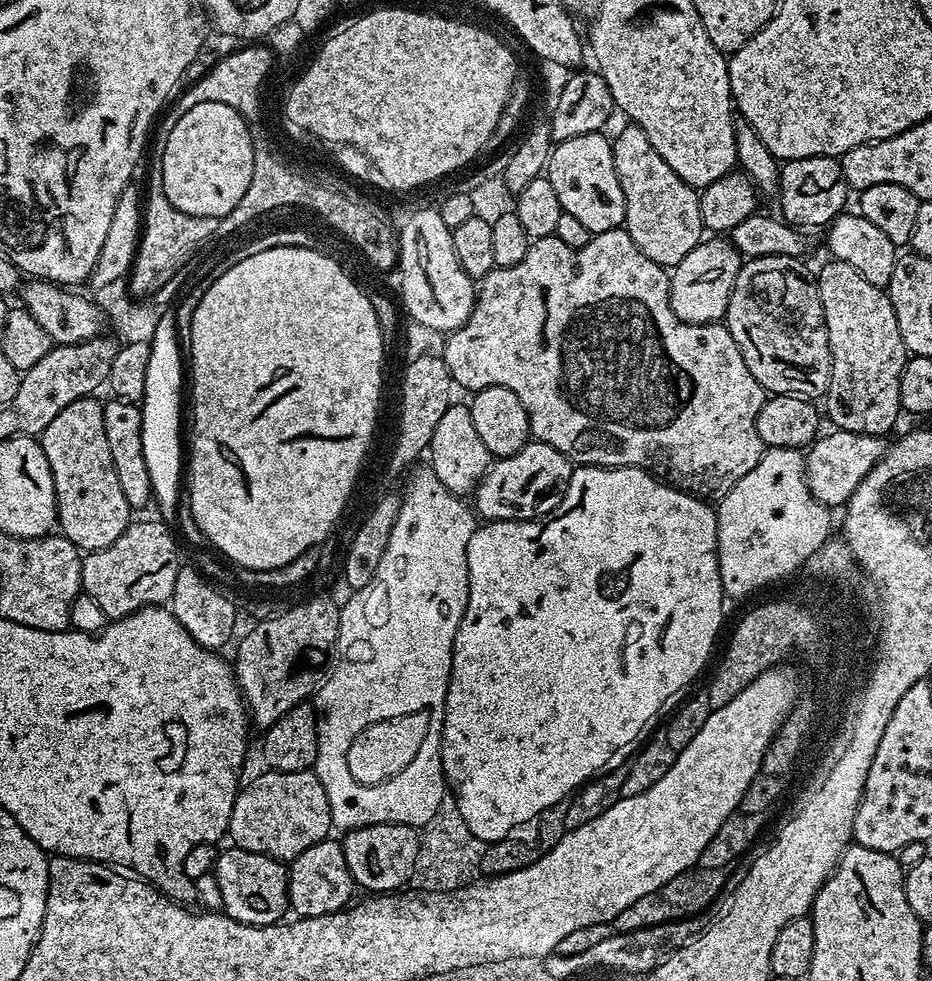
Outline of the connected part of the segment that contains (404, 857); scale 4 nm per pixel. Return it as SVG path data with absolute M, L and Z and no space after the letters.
M375 824L353 828L343 837L342 843L346 854L346 866L353 881L365 888L368 894L392 894L403 889L404 884L413 879L416 870L416 859L420 857L420 832L411 824Z

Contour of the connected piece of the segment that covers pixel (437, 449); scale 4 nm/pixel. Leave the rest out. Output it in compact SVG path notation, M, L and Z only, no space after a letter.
M453 402L448 405L446 414L442 414L442 418L438 418L438 426L434 426L434 434L428 443L428 452L430 457L432 456L430 467L434 470L438 482L442 482L446 490L461 498L467 497L467 492L468 495L475 493L477 486L480 485L480 479L494 463L492 453L486 450L486 442L482 442L482 437L474 427L472 410L467 403Z

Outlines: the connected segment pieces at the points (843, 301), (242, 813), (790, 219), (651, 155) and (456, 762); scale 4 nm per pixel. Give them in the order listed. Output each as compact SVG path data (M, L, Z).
M840 260L828 262L821 272L818 272L820 285L820 301L824 307L826 330L832 355L832 373L827 396L823 397L822 408L832 419L831 427L841 432L866 434L867 436L883 437L896 424L896 419L902 416L900 407L900 383L902 370L910 355L902 342L902 334L898 330L898 318L894 314L894 306L890 302L887 291L862 278L854 266L846 266Z
M264 770L261 776L245 783L236 794L234 810L230 814L227 835L232 836L231 843L237 848L245 848L251 852L260 852L264 856L273 856L281 862L291 862L302 850L314 846L318 842L329 839L333 831L330 802L326 798L326 790L316 777L315 771L307 772L273 772Z
M815 156L789 160L780 169L779 215L788 224L801 229L827 226L845 211L844 203L850 197L850 189L842 174L839 159L834 156Z
M629 123L628 128L612 140L612 153L618 182L624 195L623 227L630 234L634 246L638 246L638 250L642 250L646 258L658 262L665 270L675 268L678 262L682 262L682 258L686 258L686 254L690 254L690 250L694 250L694 246L702 243L702 237L706 232L699 213L700 198L697 189L689 186L682 178L678 178L678 174L674 174L670 166L666 166L666 158L662 158L662 154L658 154L658 150L650 146L646 134L642 134L637 124Z
M591 466L581 467L578 474L572 475L566 494L555 514L539 520L490 520L481 523L474 530L474 534L470 534L470 542L466 546L468 601L452 647L452 669L450 670L448 693L444 703L444 729L440 735L440 757L442 758L444 779L450 789L450 795L456 800L458 810L462 814L462 822L466 822L466 826L470 826L470 834L474 834L474 838L485 842L501 840L506 838L506 834L510 834L510 830L514 830L514 826L518 826L522 822L530 822L530 818L534 818L534 814L544 812L547 808L553 808L554 805L567 801L572 796L570 795L572 791L575 793L584 788L593 777L603 773L609 767L607 764L623 748L630 747L643 734L644 727L663 710L664 703L674 699L703 670L704 663L707 662L708 655L711 654L712 647L716 644L716 635L719 634L720 623L724 620L724 603L726 603L722 578L718 570L717 542L716 508L709 501L699 500L696 496L679 492L671 484L656 479L651 472L646 472L642 468L594 468Z

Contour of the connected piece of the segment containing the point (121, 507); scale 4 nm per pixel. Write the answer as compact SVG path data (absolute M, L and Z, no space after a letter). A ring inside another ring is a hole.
M91 395L70 402L38 437L54 474L59 531L84 554L102 550L110 546L110 542L122 538L134 516L134 509L126 502L126 494L122 494L122 486L118 483L114 458L110 458L104 404L96 399Z

